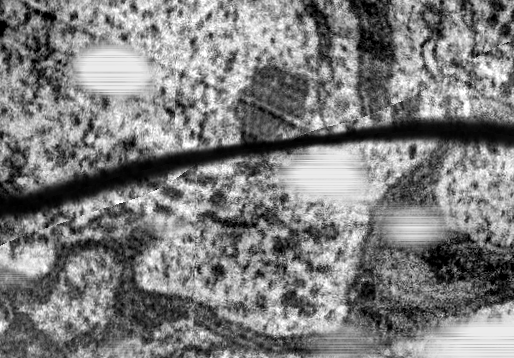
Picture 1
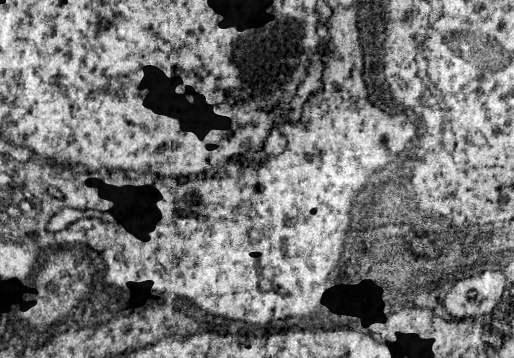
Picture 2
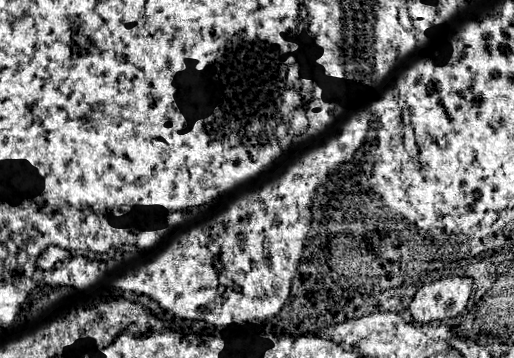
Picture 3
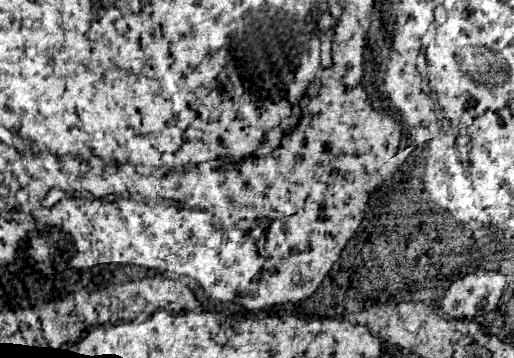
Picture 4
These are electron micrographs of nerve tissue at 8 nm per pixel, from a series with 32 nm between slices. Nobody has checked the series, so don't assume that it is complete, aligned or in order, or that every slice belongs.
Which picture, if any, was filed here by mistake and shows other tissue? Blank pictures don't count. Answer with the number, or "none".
none

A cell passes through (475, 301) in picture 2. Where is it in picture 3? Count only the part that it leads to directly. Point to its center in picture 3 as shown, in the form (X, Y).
(443, 299)

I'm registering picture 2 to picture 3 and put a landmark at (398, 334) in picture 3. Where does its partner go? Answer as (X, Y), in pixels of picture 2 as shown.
(433, 327)

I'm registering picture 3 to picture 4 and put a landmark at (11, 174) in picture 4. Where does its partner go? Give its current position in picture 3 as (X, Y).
(8, 236)

